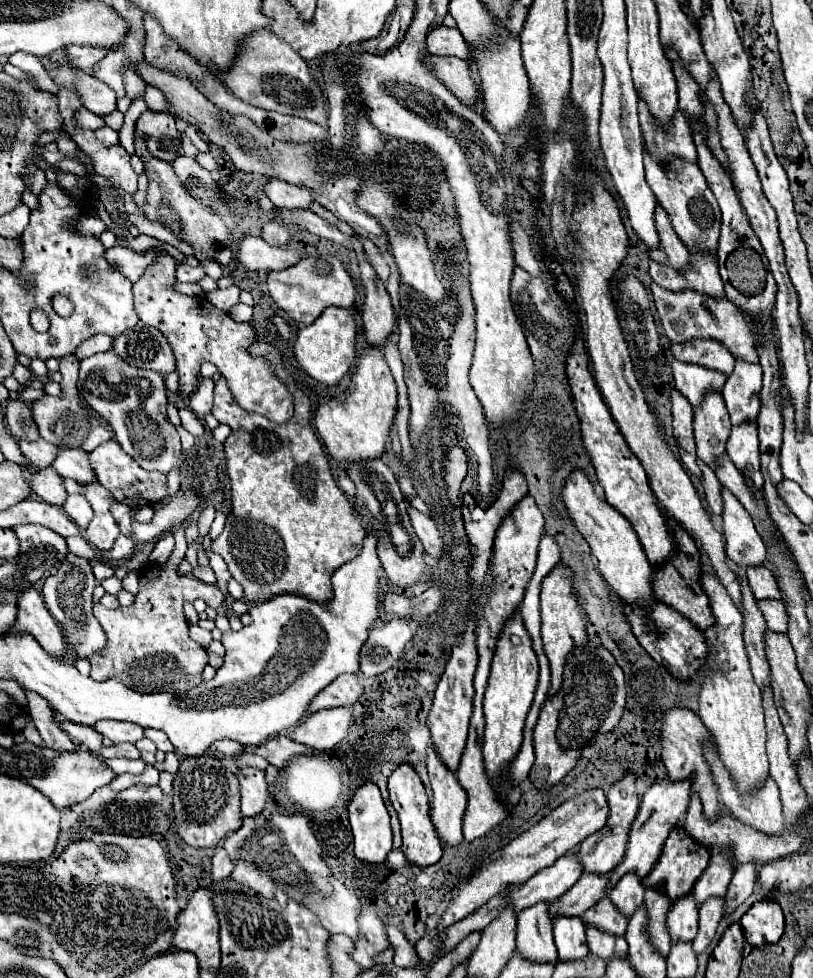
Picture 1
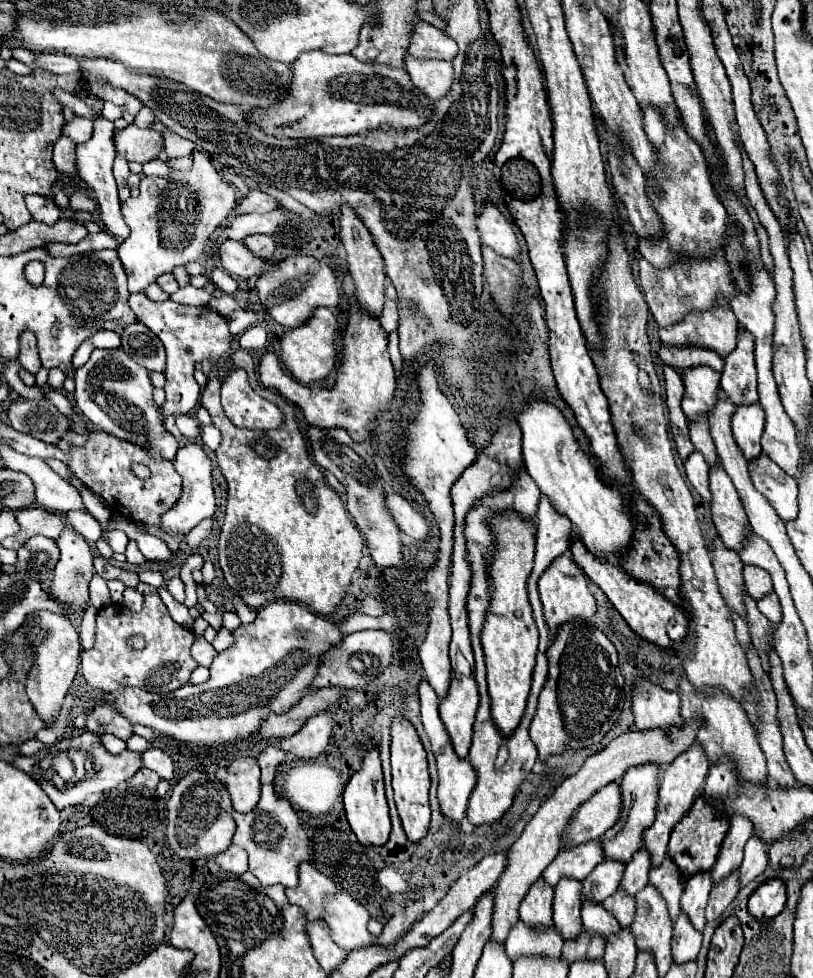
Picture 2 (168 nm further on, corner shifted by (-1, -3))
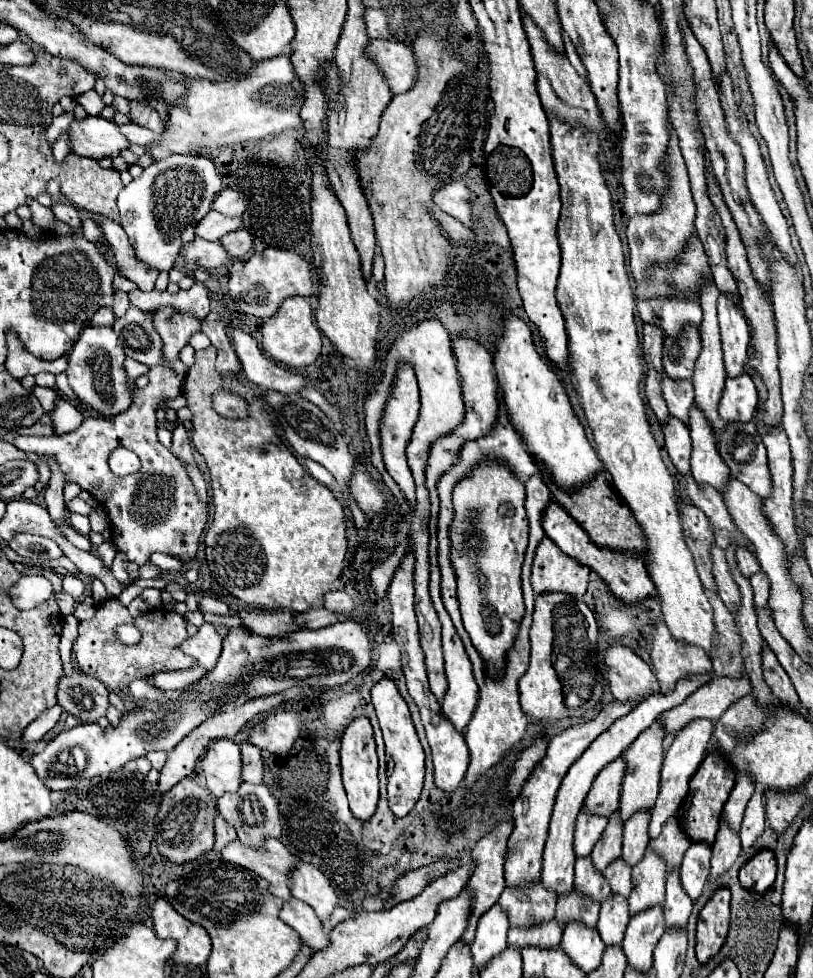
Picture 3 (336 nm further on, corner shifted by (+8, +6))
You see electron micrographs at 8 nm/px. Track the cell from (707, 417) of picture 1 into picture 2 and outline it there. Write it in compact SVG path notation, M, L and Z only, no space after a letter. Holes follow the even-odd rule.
M698 366L696 370L688 370L688 374L684 374L684 388L682 410L694 424L700 416L708 418L716 406L720 394L720 374L708 370L706 366Z

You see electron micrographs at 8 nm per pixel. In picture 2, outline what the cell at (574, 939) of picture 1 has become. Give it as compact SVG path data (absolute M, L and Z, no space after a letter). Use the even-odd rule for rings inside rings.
M564 880L554 890L554 926L560 932L562 940L576 940L582 932L580 922L580 882Z

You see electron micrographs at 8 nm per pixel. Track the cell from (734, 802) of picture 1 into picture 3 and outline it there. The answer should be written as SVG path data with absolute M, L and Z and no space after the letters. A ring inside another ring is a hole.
M657 621L651 631L651 663L661 693L675 689L677 681L693 673L709 673L711 659L701 647L681 643L671 637L665 621Z

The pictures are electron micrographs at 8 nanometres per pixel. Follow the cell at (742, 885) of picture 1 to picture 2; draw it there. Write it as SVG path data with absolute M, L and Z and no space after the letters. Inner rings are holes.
M750 838L744 848L744 860L738 868L740 872L740 888L748 886L756 876L760 876L768 866L768 846L760 846L756 838Z

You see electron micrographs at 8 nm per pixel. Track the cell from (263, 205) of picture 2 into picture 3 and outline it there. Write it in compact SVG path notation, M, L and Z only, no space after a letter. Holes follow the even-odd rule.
M227 187L215 197L215 201L211 203L211 209L219 211L219 213L223 213L227 217L239 217L239 215L245 213L247 201L243 199L243 193L239 189L233 191L233 189Z

